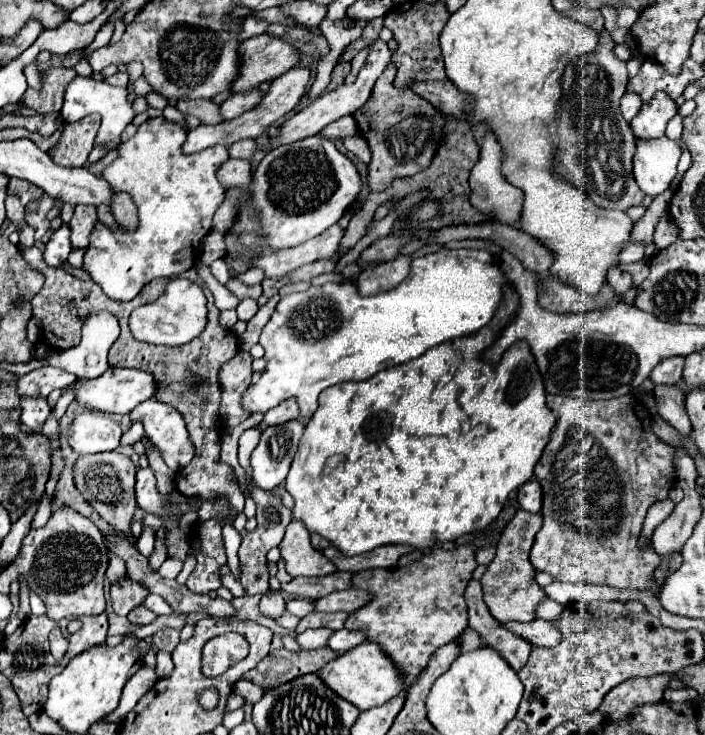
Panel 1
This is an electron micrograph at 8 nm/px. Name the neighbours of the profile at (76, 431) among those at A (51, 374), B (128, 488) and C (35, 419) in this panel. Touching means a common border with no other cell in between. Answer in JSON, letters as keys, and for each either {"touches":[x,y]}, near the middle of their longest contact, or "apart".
{"A":"apart","B":{"touches":[98,452]},"C":"apart"}

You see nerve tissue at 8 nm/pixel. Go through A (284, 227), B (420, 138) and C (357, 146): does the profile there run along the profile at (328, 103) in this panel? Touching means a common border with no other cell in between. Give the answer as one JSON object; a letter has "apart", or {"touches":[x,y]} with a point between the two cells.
{"A":{"touches":[295,141]},"B":{"touches":[371,91]},"C":"apart"}

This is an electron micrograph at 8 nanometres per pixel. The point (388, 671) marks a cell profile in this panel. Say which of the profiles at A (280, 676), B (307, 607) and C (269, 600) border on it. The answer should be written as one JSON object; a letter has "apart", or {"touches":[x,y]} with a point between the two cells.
{"A":{"touches":[326,662]},"B":"apart","C":"apart"}

